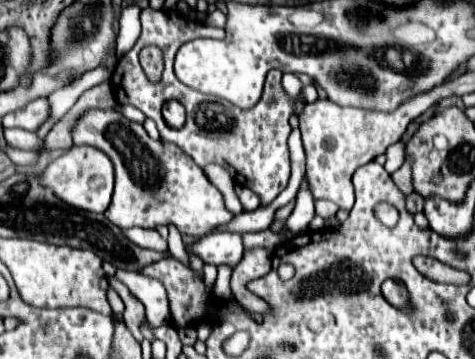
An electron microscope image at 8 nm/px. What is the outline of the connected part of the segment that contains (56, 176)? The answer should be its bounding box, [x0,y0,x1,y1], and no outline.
[39,146,113,212]

